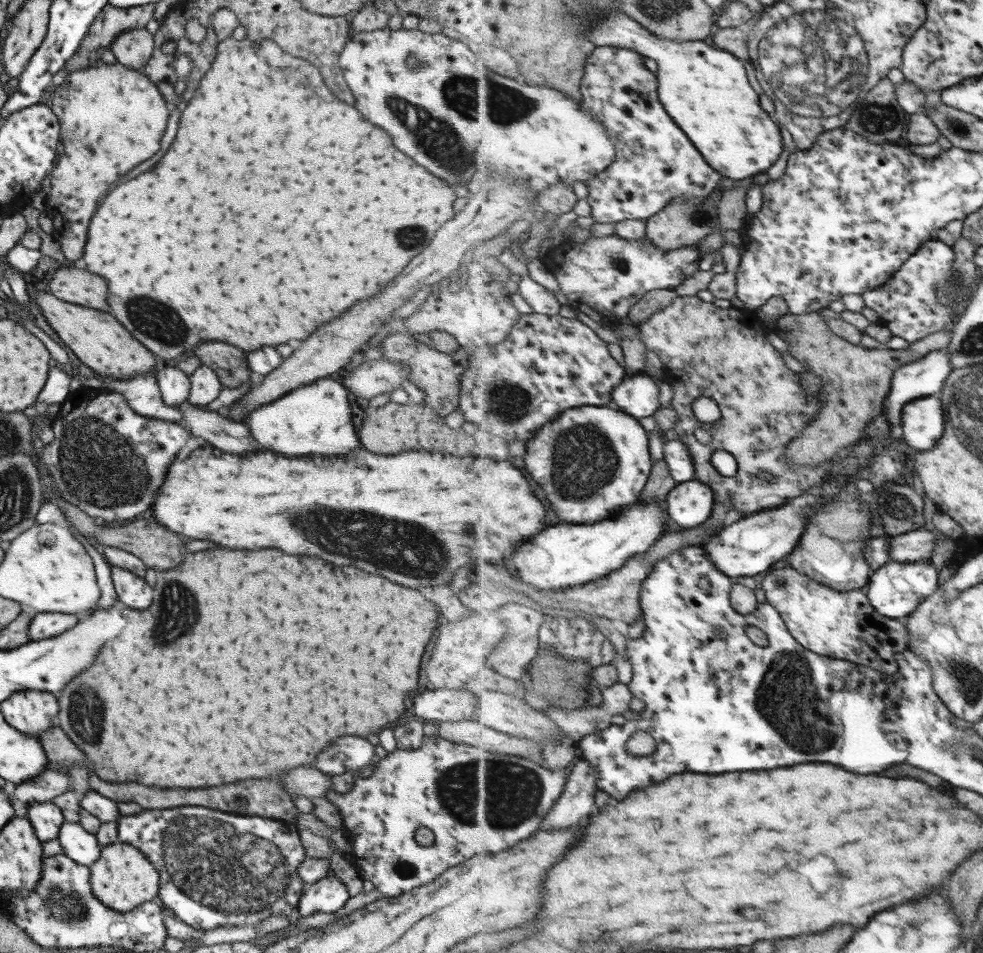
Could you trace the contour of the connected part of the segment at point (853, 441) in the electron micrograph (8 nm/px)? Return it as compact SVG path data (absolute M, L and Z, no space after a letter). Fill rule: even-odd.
M790 312L779 319L776 326L782 338L786 332L785 341L792 355L801 361L806 371L818 374L823 380L820 393L825 404L821 413L789 446L788 457L800 466L822 465L832 460L843 448L856 445L865 435L869 424L885 413L897 370L922 360L928 353L948 348L956 327L952 325L917 343L911 343L909 349L869 349L837 336L828 326L827 319L818 312L801 315Z

